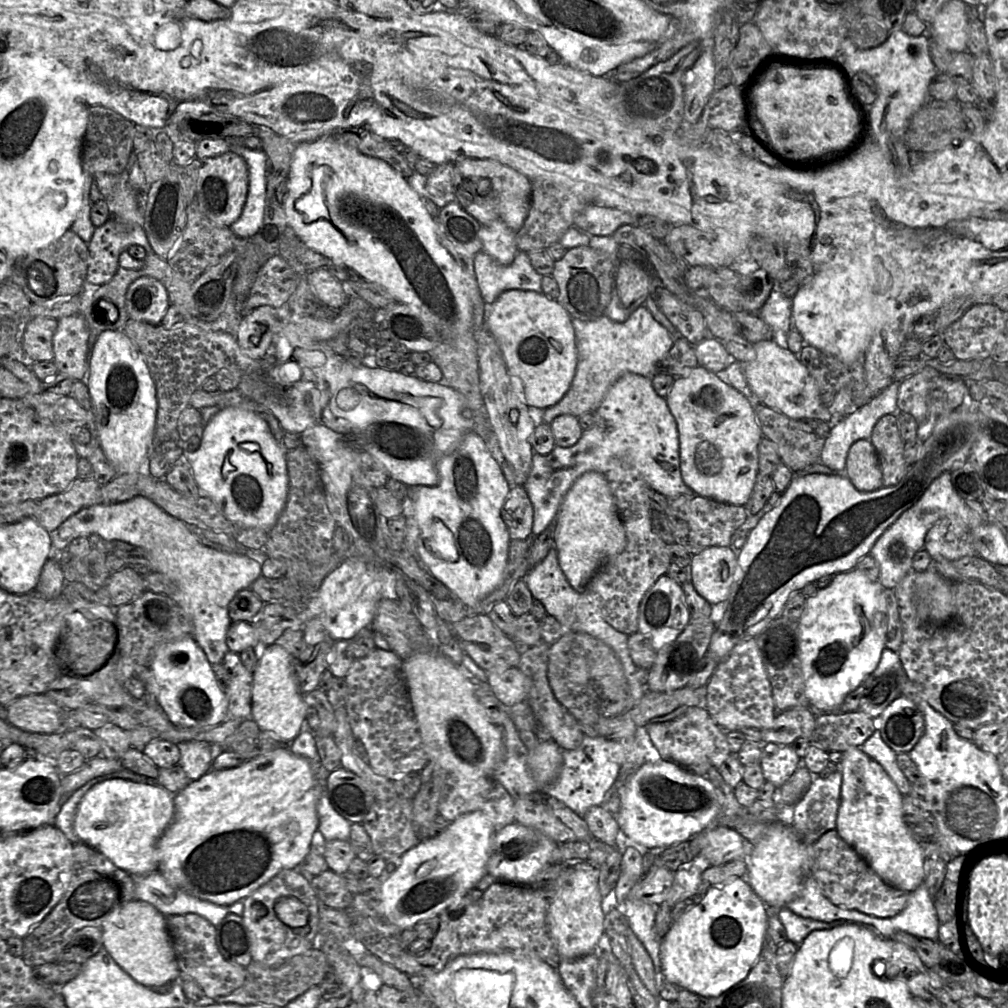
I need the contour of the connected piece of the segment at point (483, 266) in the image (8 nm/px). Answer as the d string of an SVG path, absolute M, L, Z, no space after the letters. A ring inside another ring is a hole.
M482 250L473 258L473 264L476 281L485 304L494 303L501 293L509 290L542 293L542 275L534 270L527 252L519 250L511 264L501 265Z

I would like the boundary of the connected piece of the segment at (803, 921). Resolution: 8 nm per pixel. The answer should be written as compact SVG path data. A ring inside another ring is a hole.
M787 907L778 909L778 917L780 921L782 922L783 926L785 927L787 940L797 945L799 945L804 940L804 938L814 930L830 929L840 924L852 923L852 922L847 922L847 921L822 922L822 921L811 919L811 918L805 918L805 917L795 914Z

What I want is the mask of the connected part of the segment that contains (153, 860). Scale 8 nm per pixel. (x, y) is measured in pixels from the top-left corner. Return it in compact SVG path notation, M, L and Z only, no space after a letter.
M107 779L91 787L82 798L74 820L79 841L97 850L130 875L157 870L157 844L174 817L174 794L157 783Z

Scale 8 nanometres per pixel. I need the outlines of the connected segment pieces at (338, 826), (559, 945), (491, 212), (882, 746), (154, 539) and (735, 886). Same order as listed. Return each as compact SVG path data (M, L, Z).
M323 788L323 794L317 803L317 814L319 819L317 832L319 832L323 836L323 838L325 839L325 844L331 840L349 840L351 823L344 817L342 817L333 808L328 797L324 795L324 788Z
M586 861L576 862L547 888L547 923L561 960L596 952L604 935L605 914L599 890L599 869Z
M464 158L454 163L453 187L455 201L481 225L487 225L494 220L503 221L513 232L523 226L531 206L531 181L515 169L489 159Z
M875 730L860 748L884 768L902 795L910 795L912 784L898 766L897 753L883 741L879 730Z
M140 495L123 502L92 505L71 515L51 532L53 552L61 553L73 539L92 533L103 539L122 540L144 548L153 570L165 574L174 583L175 591L170 597L191 620L192 636L210 664L223 661L229 651L226 634L232 623L228 604L238 591L249 589L261 576L261 563L245 554L206 546L192 534L187 524Z
M743 877L710 886L687 912L672 922L661 940L659 975L678 989L687 989L706 998L719 996L749 974L763 949L767 920L768 907Z

